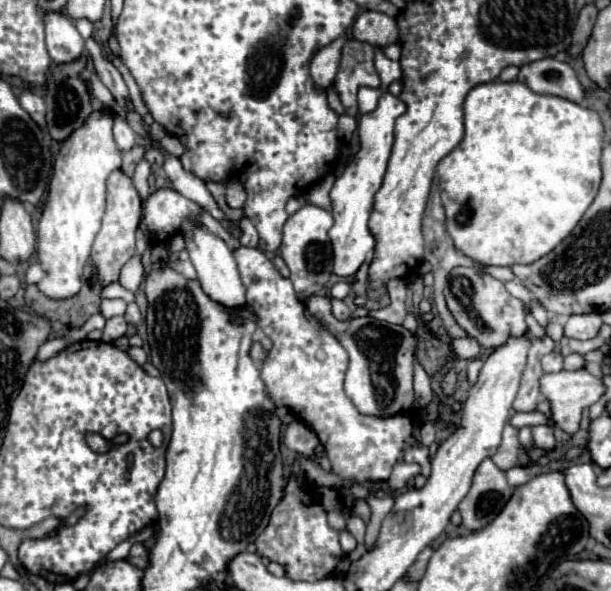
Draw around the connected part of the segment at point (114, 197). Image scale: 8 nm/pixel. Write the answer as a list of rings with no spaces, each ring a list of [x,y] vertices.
[[[114,171],[108,177],[108,207],[106,215],[102,219],[102,227],[96,235],[94,247],[92,247],[92,261],[96,263],[100,283],[104,287],[112,281],[118,281],[122,265],[136,255],[136,227],[140,225],[142,219],[142,203],[140,197],[132,185],[132,179],[126,177],[122,171]]]

